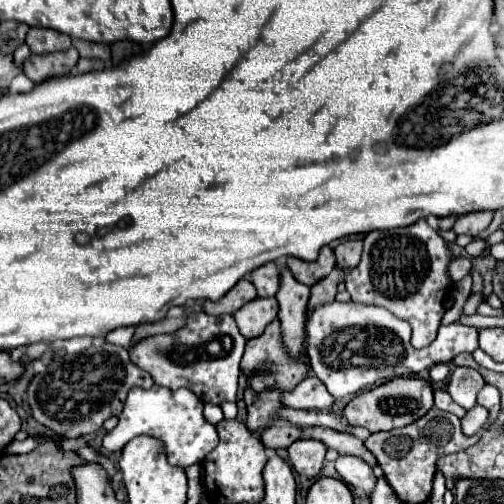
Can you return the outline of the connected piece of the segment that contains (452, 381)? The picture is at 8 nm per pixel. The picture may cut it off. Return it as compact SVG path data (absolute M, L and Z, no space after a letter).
M464 366L454 368L448 378L448 394L456 404L460 404L466 410L470 410L476 404L476 394L482 386L484 386L482 376L476 370Z

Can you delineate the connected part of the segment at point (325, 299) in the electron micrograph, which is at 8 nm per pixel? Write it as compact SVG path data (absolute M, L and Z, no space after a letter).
M334 268L334 272L330 276L326 276L324 280L320 280L318 284L312 286L312 294L310 294L310 302L308 302L308 310L316 308L318 304L328 304L334 300L336 296L336 284L340 280L344 280L346 272L342 272L340 268Z

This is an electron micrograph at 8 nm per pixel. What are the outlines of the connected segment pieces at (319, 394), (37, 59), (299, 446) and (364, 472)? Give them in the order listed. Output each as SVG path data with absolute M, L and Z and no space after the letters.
M308 376L294 390L282 394L282 404L302 410L328 410L334 404L334 398L316 376Z
M76 48L62 50L62 52L52 52L52 54L30 54L22 64L22 72L34 84L40 84L42 80L46 80L50 76L72 74L78 58L80 56L78 56Z
M298 438L298 442L290 446L290 462L294 470L306 478L316 478L320 474L324 454L326 446L314 438Z
M342 454L342 456L338 456L334 466L336 466L336 472L340 474L340 478L346 484L364 490L366 494L370 494L374 490L376 476L372 474L372 468L364 460L360 460L358 456Z

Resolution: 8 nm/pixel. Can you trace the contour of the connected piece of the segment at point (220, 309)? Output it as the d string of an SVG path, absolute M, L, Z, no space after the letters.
M242 278L226 296L222 296L222 300L204 302L204 312L210 316L222 316L222 314L234 314L236 310L240 310L244 304L248 304L250 300L256 298L256 288L250 280Z

